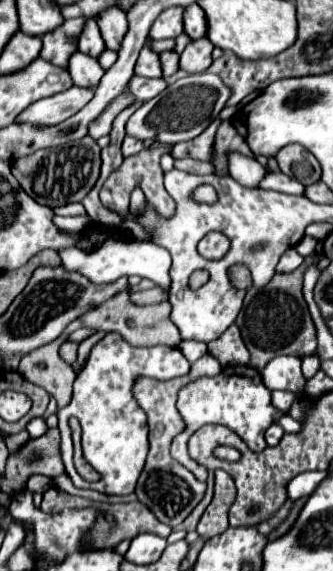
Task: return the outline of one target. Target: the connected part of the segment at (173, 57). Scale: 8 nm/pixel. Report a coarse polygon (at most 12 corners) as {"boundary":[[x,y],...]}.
{"boundary":[[163,52],[163,76],[179,72],[179,54]]}

